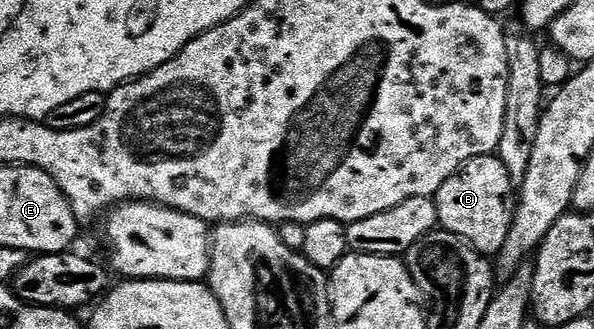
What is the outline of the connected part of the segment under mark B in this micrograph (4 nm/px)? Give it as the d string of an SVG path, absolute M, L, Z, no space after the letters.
M497 155L481 156L470 160L433 197L438 208L438 222L445 231L467 240L477 252L496 254L508 238L510 223L514 221L514 208L510 195L516 192L515 181L511 180L504 162Z

